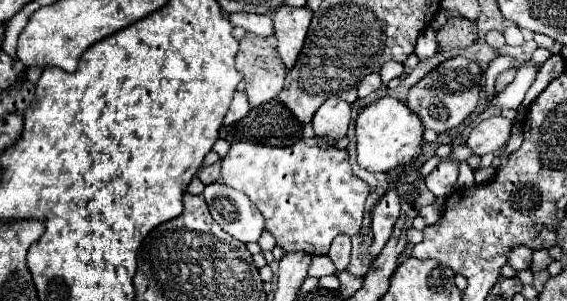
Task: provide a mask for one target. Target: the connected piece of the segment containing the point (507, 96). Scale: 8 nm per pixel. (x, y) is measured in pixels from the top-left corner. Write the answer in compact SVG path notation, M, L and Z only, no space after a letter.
M530 63L520 65L518 75L514 77L514 81L510 85L506 85L500 93L492 95L488 107L496 107L500 111L502 109L518 109L522 99L524 99L524 95L526 95L526 91L530 89L532 81L536 79L536 71L538 69L534 65L530 65Z

